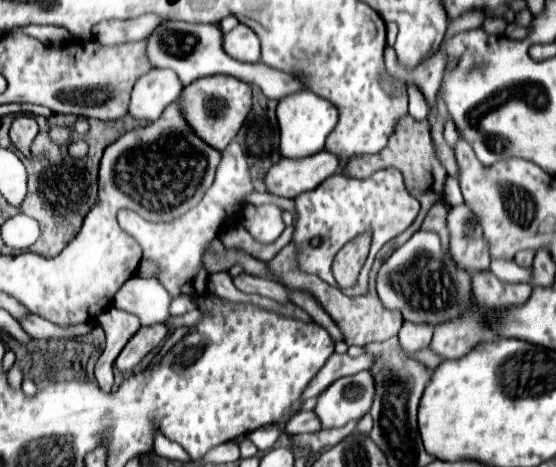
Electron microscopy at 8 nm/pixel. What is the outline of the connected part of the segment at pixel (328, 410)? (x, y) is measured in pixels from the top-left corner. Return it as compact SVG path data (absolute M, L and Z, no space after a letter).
M368 371L340 377L316 397L314 413L322 427L342 427L370 411L374 399L374 379Z

